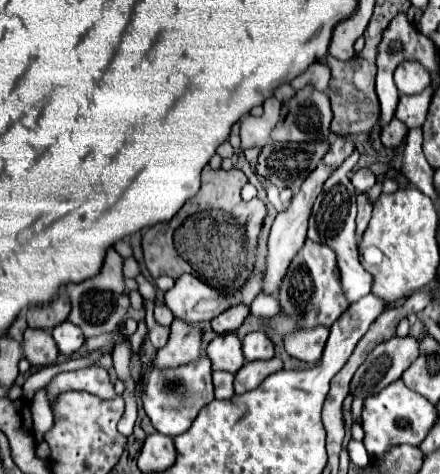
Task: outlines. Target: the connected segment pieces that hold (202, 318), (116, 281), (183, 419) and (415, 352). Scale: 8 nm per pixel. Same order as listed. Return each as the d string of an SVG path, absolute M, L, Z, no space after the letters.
M254 268L252 270L252 276L246 280L244 286L240 286L238 290L234 292L222 292L222 290L216 290L214 286L202 282L200 278L192 276L192 274L184 274L176 280L174 288L170 288L164 298L166 298L166 306L172 310L172 314L184 322L190 322L190 324L198 324L198 322L210 322L212 318L216 318L218 314L222 314L224 310L228 310L230 306L236 306L236 304L244 304L244 306L250 306L252 300L262 292L262 286L264 286L264 274Z
M108 248L102 270L96 276L92 276L84 282L78 282L78 284L70 282L66 286L66 292L72 302L72 312L70 312L68 320L72 320L76 326L80 326L86 338L92 338L92 336L98 336L104 332L114 332L118 328L118 324L124 320L126 310L130 306L128 292L124 288L122 258L112 248Z
M204 354L198 362L188 364L188 366L178 366L172 370L152 370L148 368L144 376L144 396L142 404L146 414L152 420L152 426L166 436L178 436L184 434L194 418L198 416L200 408L210 404L214 400L214 388L212 388L212 370L208 356Z
M406 336L406 338L390 338L378 344L364 364L356 370L350 388L352 396L356 394L376 394L394 380L402 376L402 372L420 356L422 336Z

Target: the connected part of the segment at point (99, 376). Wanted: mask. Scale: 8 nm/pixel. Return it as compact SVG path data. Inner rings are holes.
M90 366L86 370L74 370L74 372L62 372L52 378L48 384L48 398L50 402L56 400L60 392L66 390L86 390L100 398L116 398L114 384L108 378L108 372L98 366Z

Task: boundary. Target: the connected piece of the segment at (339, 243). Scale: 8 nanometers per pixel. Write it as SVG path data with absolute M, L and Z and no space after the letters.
M354 152L348 160L344 160L344 164L336 170L336 174L332 174L326 184L322 194L316 198L314 208L312 208L312 216L310 216L310 228L308 228L308 238L314 242L324 242L326 246L332 246L338 254L338 268L342 272L342 288L344 294L350 302L360 300L362 296L370 294L372 288L372 276L360 266L358 262L358 242L354 236L356 224L356 194L354 194L354 186L348 178L350 168L354 168L354 164L358 162L358 152Z

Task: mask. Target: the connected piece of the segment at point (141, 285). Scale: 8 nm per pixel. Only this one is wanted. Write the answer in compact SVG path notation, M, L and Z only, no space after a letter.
M136 276L136 282L138 282L138 292L140 292L144 298L154 300L154 296L156 296L156 288L154 288L154 284L150 284L144 276Z

